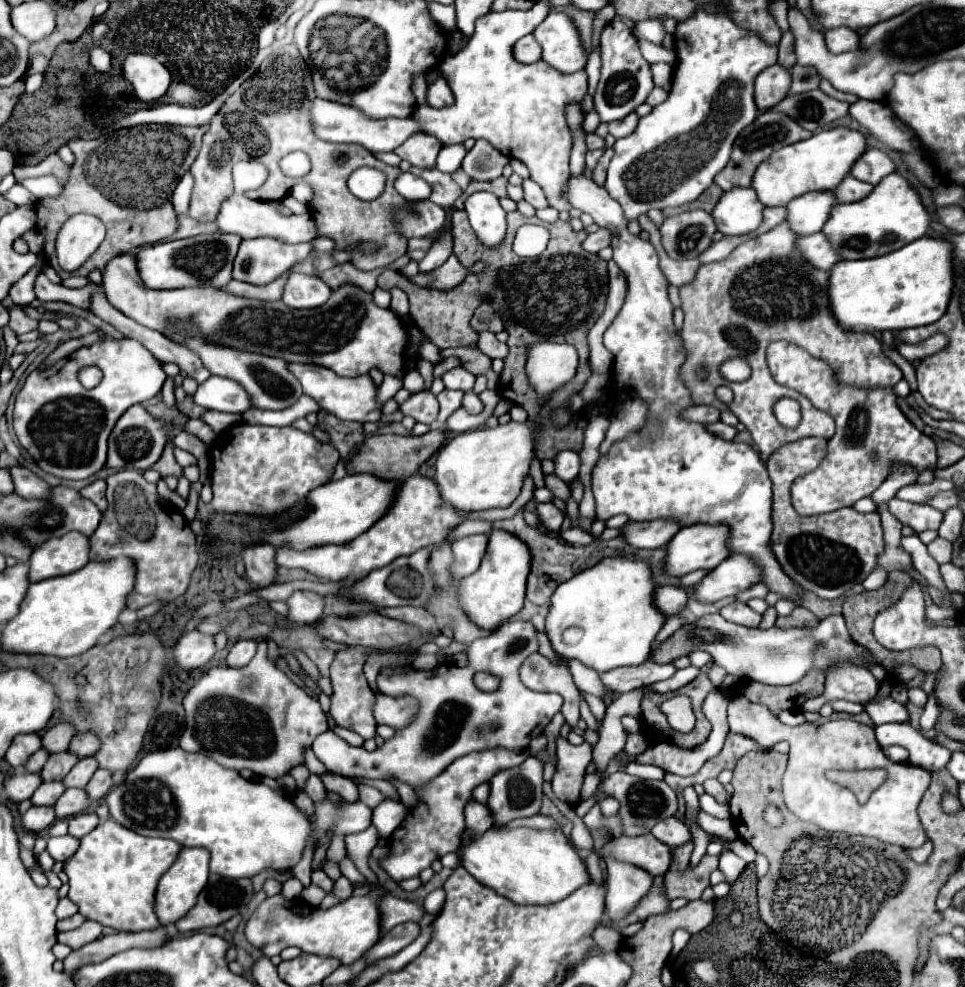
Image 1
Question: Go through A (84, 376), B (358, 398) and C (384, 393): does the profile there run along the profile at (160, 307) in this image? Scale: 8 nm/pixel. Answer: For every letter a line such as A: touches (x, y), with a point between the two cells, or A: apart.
A: apart
B: touches (329, 368)
C: touches (393, 376)

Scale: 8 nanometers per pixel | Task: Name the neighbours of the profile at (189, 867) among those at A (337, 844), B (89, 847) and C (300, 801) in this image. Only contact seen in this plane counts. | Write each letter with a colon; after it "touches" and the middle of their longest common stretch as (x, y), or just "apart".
A: apart
B: touches (157, 885)
C: apart

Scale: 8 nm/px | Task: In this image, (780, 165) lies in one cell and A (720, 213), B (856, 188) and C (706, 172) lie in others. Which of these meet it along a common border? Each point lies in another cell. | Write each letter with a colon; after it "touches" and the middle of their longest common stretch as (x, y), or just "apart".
A: touches (757, 196)
B: touches (841, 181)
C: apart

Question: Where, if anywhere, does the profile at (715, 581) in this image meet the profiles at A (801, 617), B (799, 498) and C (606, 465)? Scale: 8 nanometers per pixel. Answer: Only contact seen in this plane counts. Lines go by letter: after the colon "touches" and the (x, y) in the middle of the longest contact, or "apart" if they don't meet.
A: apart
B: apart
C: touches (753, 560)

